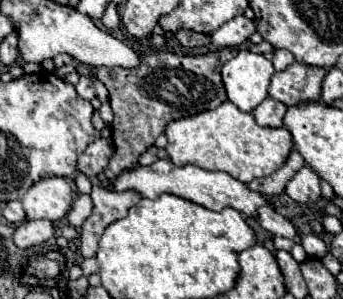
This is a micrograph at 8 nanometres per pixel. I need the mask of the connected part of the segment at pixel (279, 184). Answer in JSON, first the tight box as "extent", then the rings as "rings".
{"extent":[247,150,305,196],"rings":[[[293,150],[293,154],[289,156],[287,164],[285,164],[281,170],[277,170],[275,174],[271,174],[271,176],[267,176],[267,178],[251,180],[251,182],[247,184],[247,188],[253,190],[253,192],[259,192],[259,194],[263,194],[263,196],[277,196],[277,194],[281,194],[281,192],[285,190],[285,184],[291,180],[291,176],[293,176],[303,164],[305,164],[305,160],[301,158],[301,154],[299,154],[297,150]]]}

